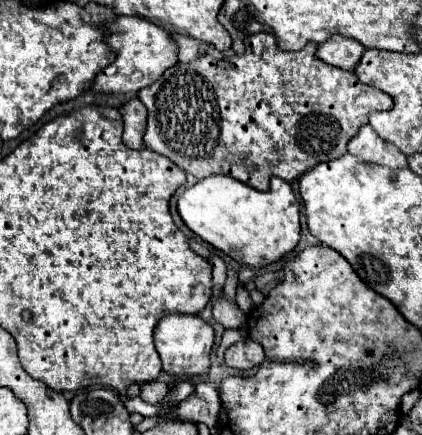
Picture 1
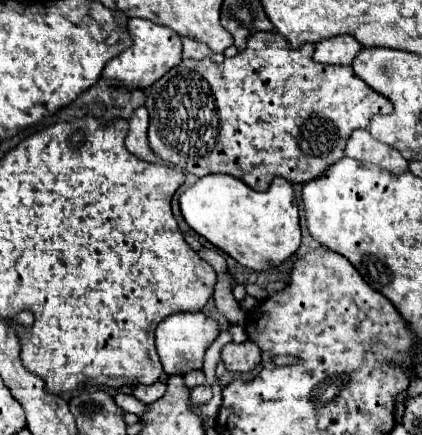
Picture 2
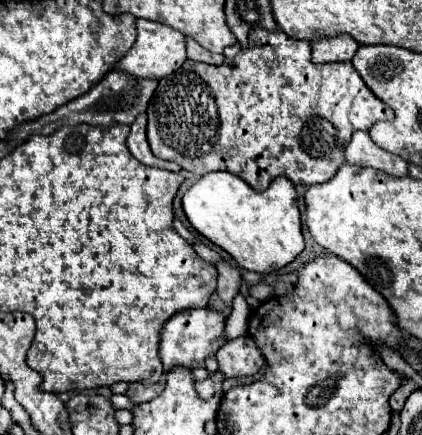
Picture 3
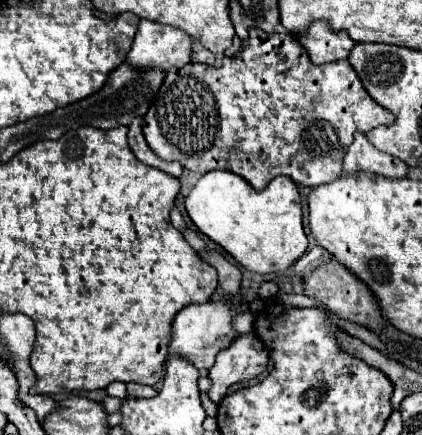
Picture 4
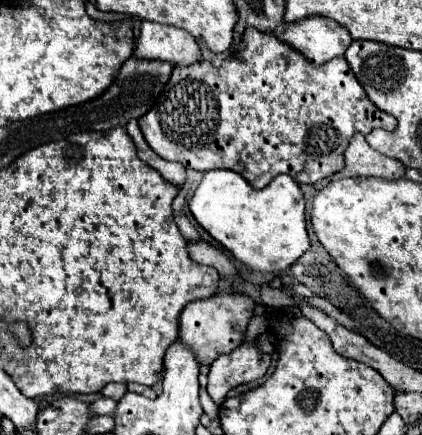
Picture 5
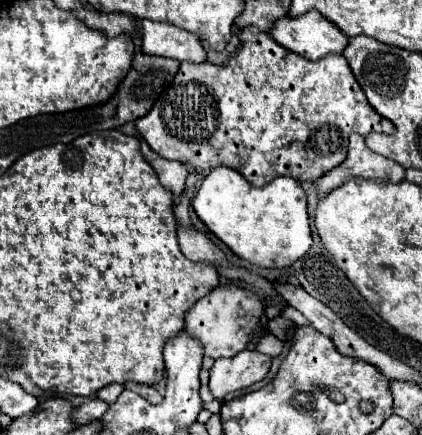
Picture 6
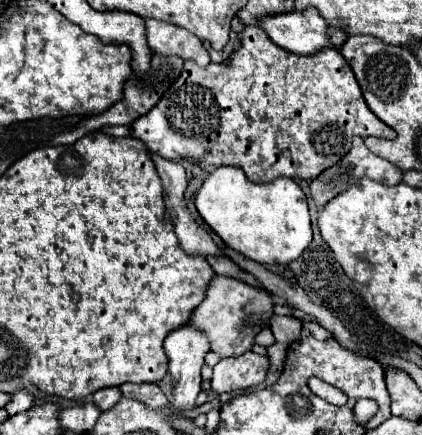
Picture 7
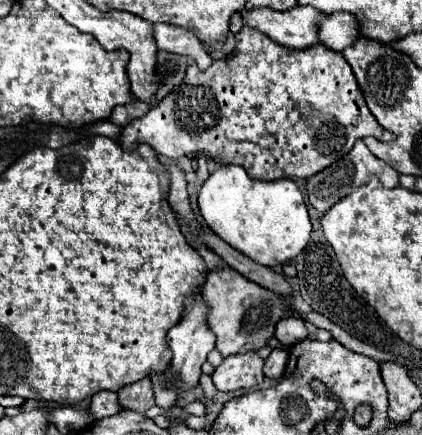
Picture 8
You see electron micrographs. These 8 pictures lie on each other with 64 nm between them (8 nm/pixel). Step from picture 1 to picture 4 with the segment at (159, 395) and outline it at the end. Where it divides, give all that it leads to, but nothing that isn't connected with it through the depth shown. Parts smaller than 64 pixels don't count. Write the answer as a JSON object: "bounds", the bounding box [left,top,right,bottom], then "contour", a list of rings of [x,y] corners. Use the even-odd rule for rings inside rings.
{"bounds":[128,382,158,398],"contour":[[[134,382],[128,384],[128,396],[134,396],[134,398],[154,398],[156,394],[158,394],[158,392],[156,392],[152,386],[134,384]]]}

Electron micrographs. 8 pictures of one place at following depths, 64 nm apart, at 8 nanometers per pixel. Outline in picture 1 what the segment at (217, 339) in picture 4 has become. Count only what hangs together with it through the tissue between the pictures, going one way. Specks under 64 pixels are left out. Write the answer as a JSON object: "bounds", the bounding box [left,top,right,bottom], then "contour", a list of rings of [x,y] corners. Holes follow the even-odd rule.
{"bounds":[154,314,214,380],"contour":[[[168,314],[164,316],[154,330],[156,350],[162,358],[164,372],[180,380],[190,380],[204,376],[210,368],[210,352],[214,346],[214,328],[196,314]]]}

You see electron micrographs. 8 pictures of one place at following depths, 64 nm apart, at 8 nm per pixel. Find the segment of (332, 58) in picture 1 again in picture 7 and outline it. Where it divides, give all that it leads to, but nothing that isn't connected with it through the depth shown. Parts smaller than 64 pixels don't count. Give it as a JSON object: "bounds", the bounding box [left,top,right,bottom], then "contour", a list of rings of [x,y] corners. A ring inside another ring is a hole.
{"bounds":[258,8,332,54],"contour":[[[316,8],[264,16],[260,18],[258,26],[268,34],[270,40],[274,40],[274,44],[294,54],[316,54],[318,50],[332,46],[326,32],[328,24],[320,12],[316,12]]]}

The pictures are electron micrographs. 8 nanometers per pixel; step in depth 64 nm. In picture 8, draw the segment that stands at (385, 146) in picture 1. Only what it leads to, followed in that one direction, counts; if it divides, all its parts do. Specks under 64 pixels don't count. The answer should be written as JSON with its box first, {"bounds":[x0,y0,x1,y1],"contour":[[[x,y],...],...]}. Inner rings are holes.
{"bounds":[306,140,400,214],"contour":[[[358,140],[358,142],[354,144],[352,152],[348,152],[344,158],[336,160],[336,162],[330,164],[328,168],[324,168],[324,170],[320,170],[318,174],[314,174],[314,176],[308,178],[308,184],[306,184],[308,202],[312,204],[312,208],[316,208],[320,214],[324,214],[332,204],[336,204],[340,198],[352,194],[358,186],[366,184],[366,182],[368,182],[370,178],[374,178],[374,176],[376,176],[386,188],[398,186],[398,178],[400,178],[400,174],[398,174],[394,168],[390,168],[386,162],[382,162],[380,158],[376,158],[376,156],[366,148],[366,144],[364,144],[362,140]]]}

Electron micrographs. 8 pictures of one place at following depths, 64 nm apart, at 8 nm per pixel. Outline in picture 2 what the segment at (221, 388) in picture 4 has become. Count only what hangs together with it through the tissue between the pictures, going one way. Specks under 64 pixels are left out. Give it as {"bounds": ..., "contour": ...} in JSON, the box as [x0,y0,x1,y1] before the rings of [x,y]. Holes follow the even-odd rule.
{"bounds":[220,340,262,372],"contour":[[[246,340],[242,344],[230,342],[222,348],[220,358],[222,358],[226,370],[230,370],[230,372],[252,372],[260,364],[262,352],[250,340]]]}

